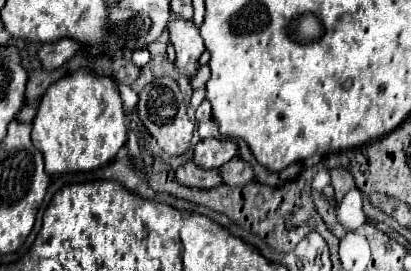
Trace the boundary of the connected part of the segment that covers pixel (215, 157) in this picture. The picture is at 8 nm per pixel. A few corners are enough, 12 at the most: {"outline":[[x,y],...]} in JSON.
{"outline":[[204,138],[192,162],[204,170],[220,168],[238,154],[232,140]]}

